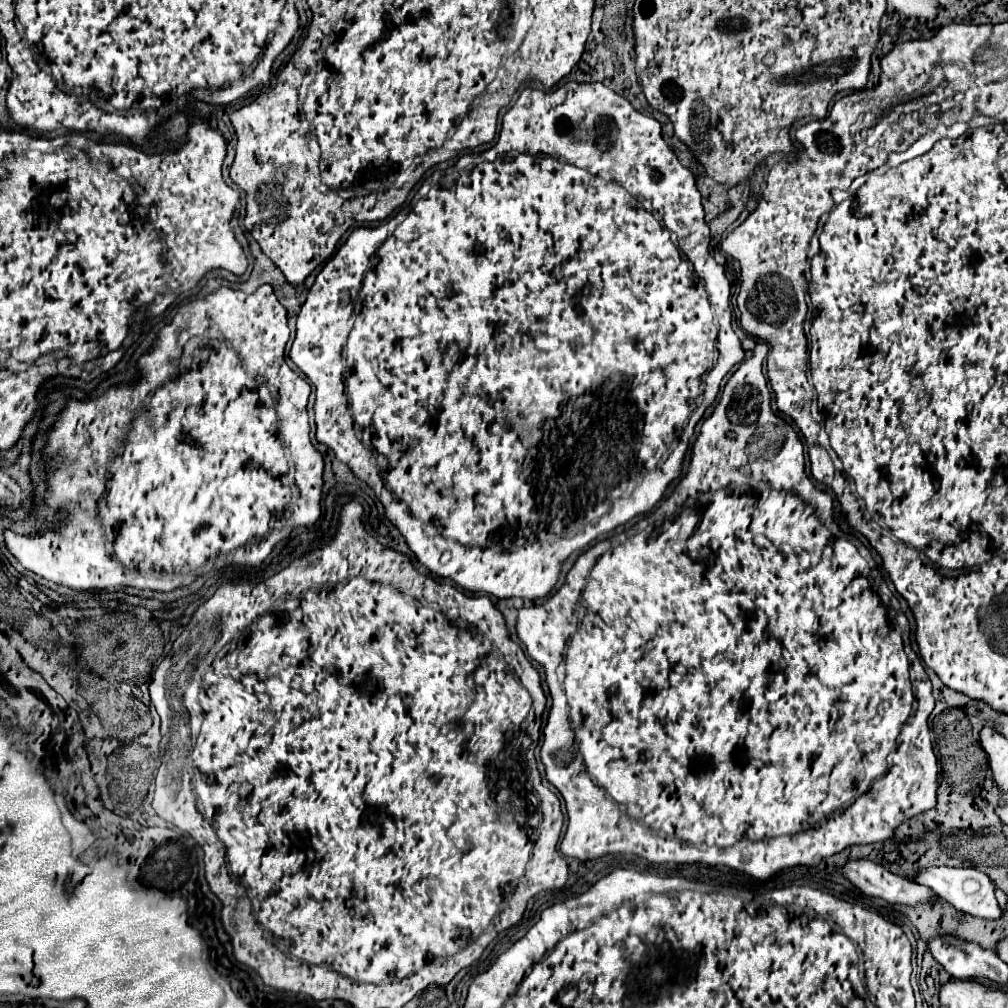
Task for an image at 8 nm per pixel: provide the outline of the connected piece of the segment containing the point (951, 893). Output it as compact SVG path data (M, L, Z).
M930 867L930 869L918 871L914 877L908 877L908 879L930 887L936 895L940 895L940 899L948 901L958 911L966 911L968 915L974 915L978 919L996 921L1002 915L1002 909L1000 909L1000 905L996 903L996 897L994 897L994 883L988 879L988 875L984 875L978 869L972 869L972 867L966 867L966 869Z

